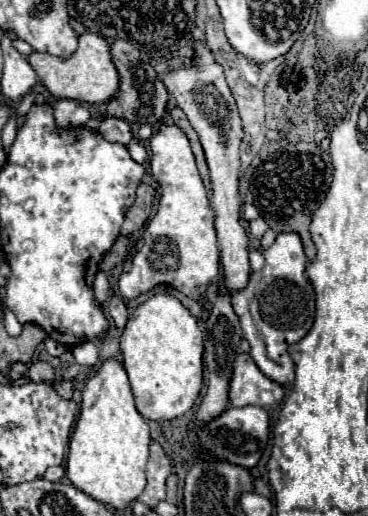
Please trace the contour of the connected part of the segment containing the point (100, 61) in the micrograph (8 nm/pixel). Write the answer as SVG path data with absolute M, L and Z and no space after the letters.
M83 33L79 37L77 51L69 59L53 57L49 53L31 53L27 61L37 71L43 85L57 99L67 97L67 99L87 101L87 103L107 103L119 91L119 75L111 59L109 43L101 35L95 35L95 33Z

